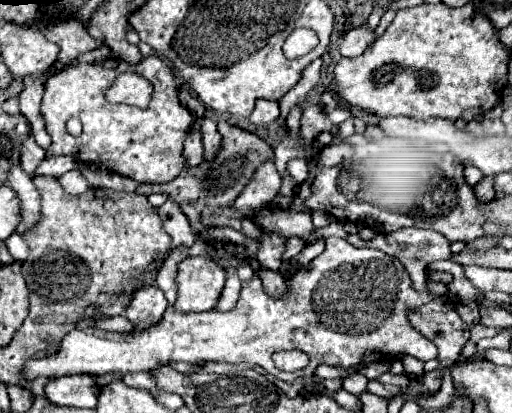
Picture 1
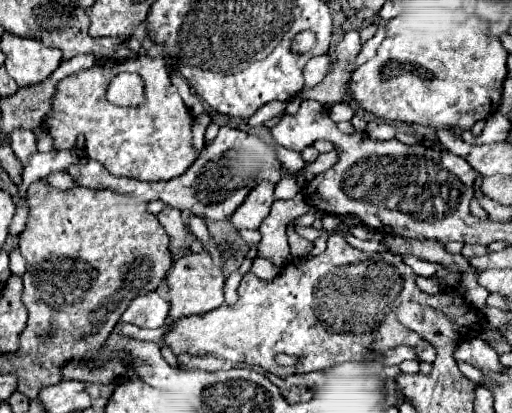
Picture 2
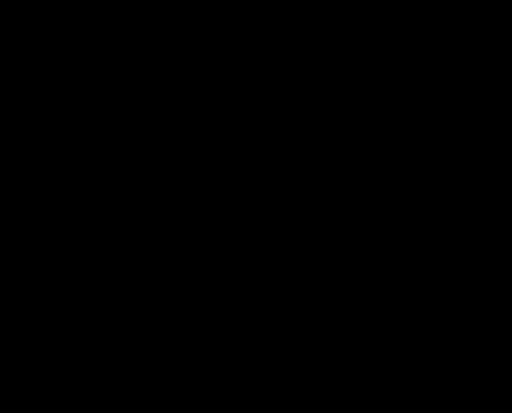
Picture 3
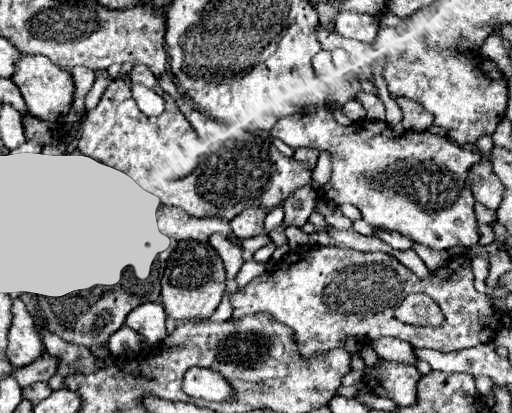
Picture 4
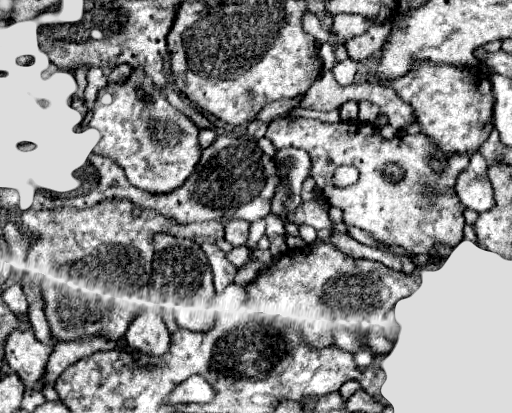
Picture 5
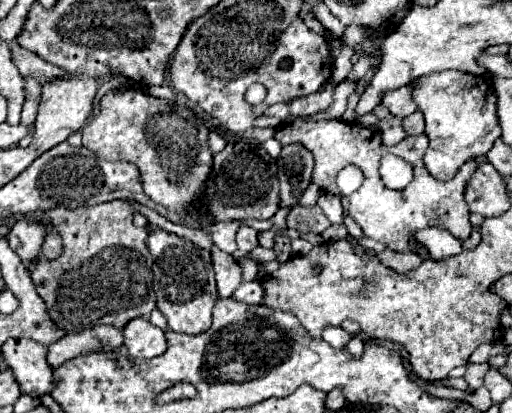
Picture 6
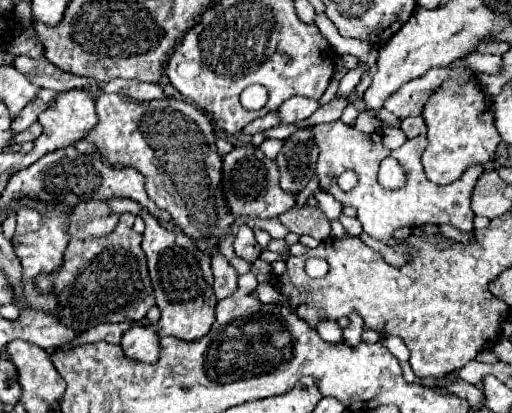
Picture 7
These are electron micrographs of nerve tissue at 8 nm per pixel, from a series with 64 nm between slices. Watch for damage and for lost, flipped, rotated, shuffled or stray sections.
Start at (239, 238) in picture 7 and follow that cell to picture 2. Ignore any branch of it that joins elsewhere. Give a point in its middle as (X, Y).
(256, 208)

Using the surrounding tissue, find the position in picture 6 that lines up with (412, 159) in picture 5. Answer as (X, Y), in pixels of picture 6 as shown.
(418, 160)

